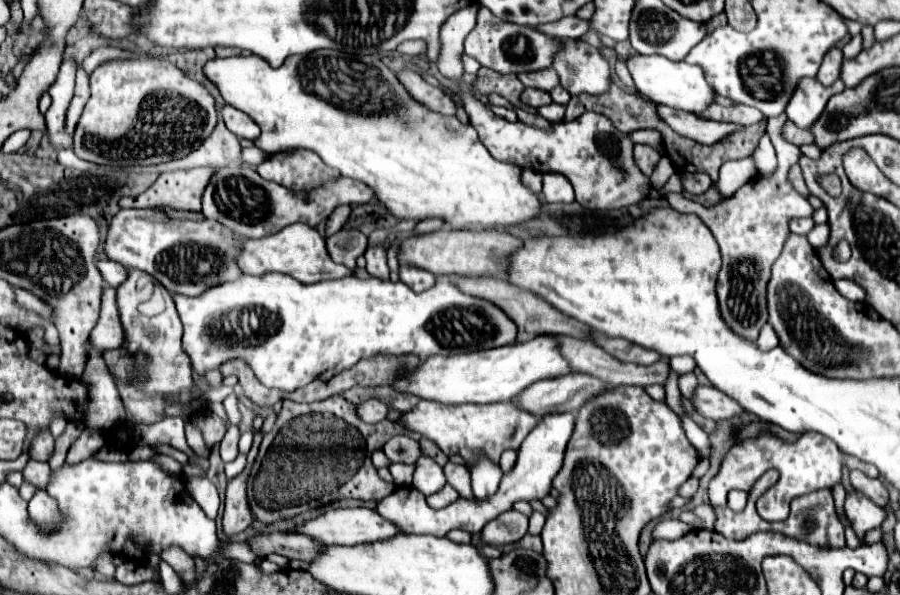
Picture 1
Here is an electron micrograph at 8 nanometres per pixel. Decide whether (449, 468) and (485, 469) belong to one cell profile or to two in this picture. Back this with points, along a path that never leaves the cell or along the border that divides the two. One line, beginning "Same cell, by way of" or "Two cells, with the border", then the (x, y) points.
Two cells, with the border (453, 460), (454, 463), (464, 464), (469, 469), (474, 499)

